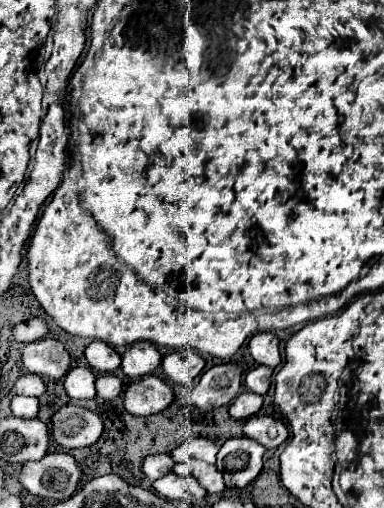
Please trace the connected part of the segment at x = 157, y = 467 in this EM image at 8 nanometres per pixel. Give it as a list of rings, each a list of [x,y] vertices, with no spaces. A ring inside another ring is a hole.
[[[148,455],[142,463],[142,471],[150,481],[162,477],[164,473],[170,473],[172,467],[174,467],[174,459],[170,455]]]

